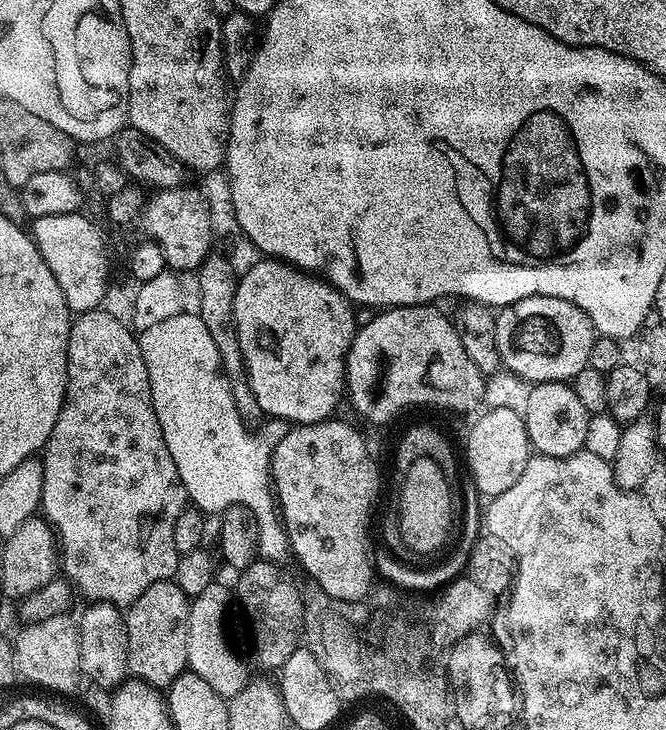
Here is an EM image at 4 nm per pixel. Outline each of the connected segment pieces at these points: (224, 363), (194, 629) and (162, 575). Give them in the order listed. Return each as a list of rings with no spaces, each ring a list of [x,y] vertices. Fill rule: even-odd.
[[[209,254],[194,276],[197,286],[200,287],[198,315],[202,318],[202,322],[206,322],[206,330],[210,330],[210,338],[214,338],[214,346],[218,346],[220,366],[223,368],[225,376],[228,377],[228,385],[232,391],[236,408],[240,411],[240,419],[249,422],[248,420],[261,419],[262,413],[248,385],[248,373],[244,371],[244,359],[242,358],[242,350],[238,346],[236,325],[232,323],[234,294],[238,277],[231,269],[229,257],[224,254],[222,256],[216,255]]]
[[[213,582],[206,586],[206,590],[202,590],[202,594],[191,597],[188,610],[188,668],[198,674],[198,678],[204,679],[219,696],[225,698],[237,696],[250,679],[243,658],[232,649],[232,644],[228,641],[228,596],[230,600],[229,589],[227,592],[220,582]]]
[[[103,307],[91,308],[88,312],[79,313],[72,321],[68,339],[68,381],[64,391],[64,405],[60,407],[58,422],[54,422],[54,430],[50,430],[50,438],[42,449],[44,473],[40,507],[58,537],[63,575],[72,581],[83,597],[89,596],[87,598],[89,601],[114,604],[121,610],[127,610],[138,598],[138,594],[142,594],[142,590],[154,586],[154,582],[171,580],[175,577],[181,553],[177,552],[174,546],[174,522],[186,506],[186,497],[182,482],[178,478],[178,466],[174,466],[174,458],[170,458],[170,450],[166,450],[162,426],[158,426],[158,414],[154,414],[150,394],[150,374],[146,374],[146,362],[142,358],[137,333],[125,321],[124,325],[114,313],[104,311]]]

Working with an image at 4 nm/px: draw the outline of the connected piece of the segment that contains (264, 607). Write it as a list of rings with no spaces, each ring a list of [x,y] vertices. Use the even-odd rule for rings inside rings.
[[[258,558],[250,566],[246,566],[236,580],[236,592],[234,588],[234,596],[240,599],[240,608],[244,611],[244,616],[248,619],[248,624],[252,627],[252,644],[256,647],[256,660],[264,668],[272,668],[279,670],[286,662],[286,658],[290,658],[290,654],[294,654],[294,650],[301,647],[302,633],[304,630],[304,606],[305,597],[300,596],[300,588],[279,568],[276,564],[264,558]]]

